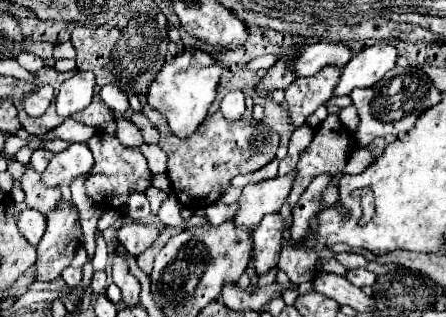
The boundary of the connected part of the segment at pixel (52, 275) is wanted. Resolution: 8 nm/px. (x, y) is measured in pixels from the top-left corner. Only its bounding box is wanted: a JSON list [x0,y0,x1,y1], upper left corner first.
[37,199,81,281]

